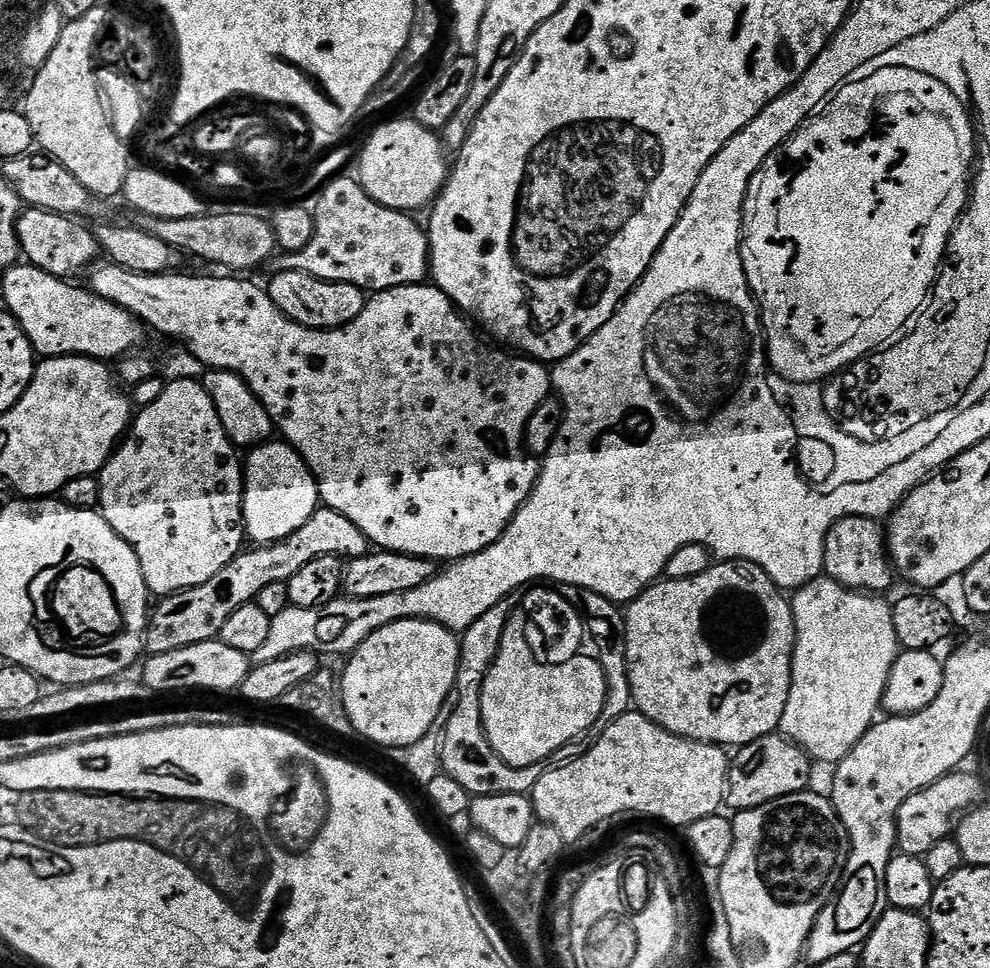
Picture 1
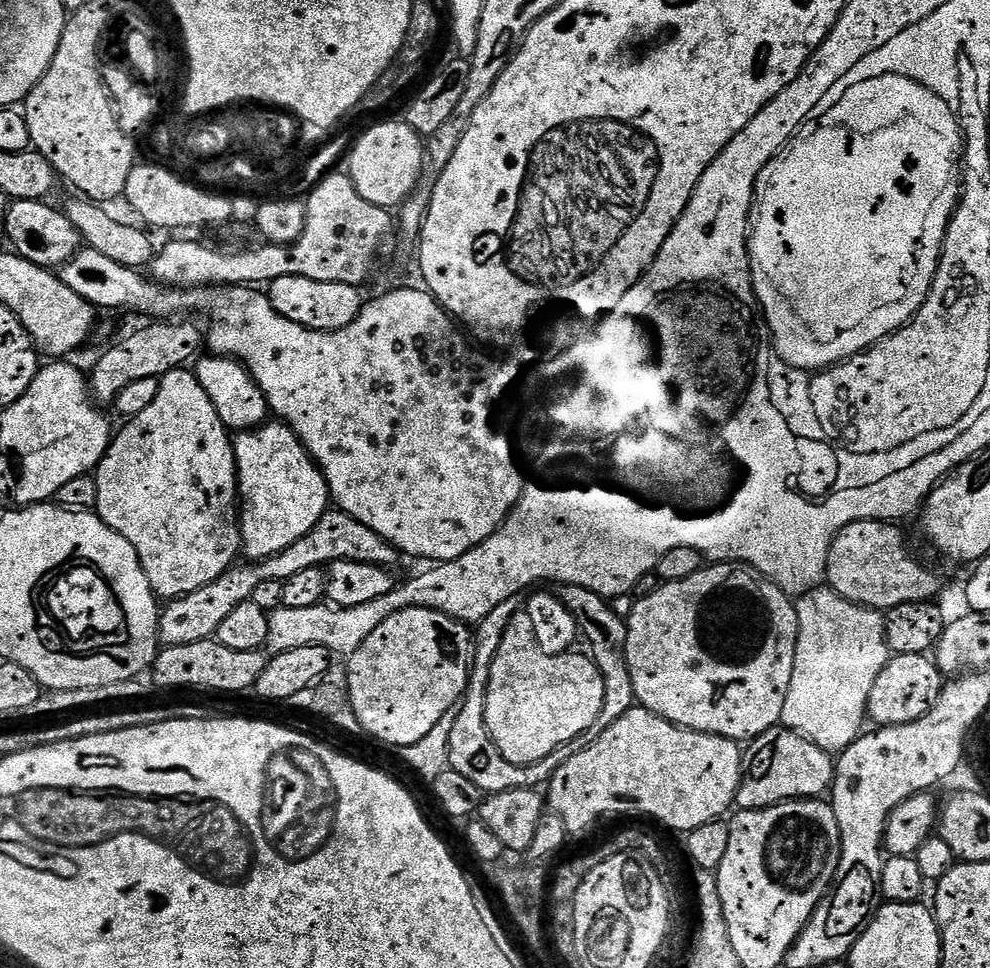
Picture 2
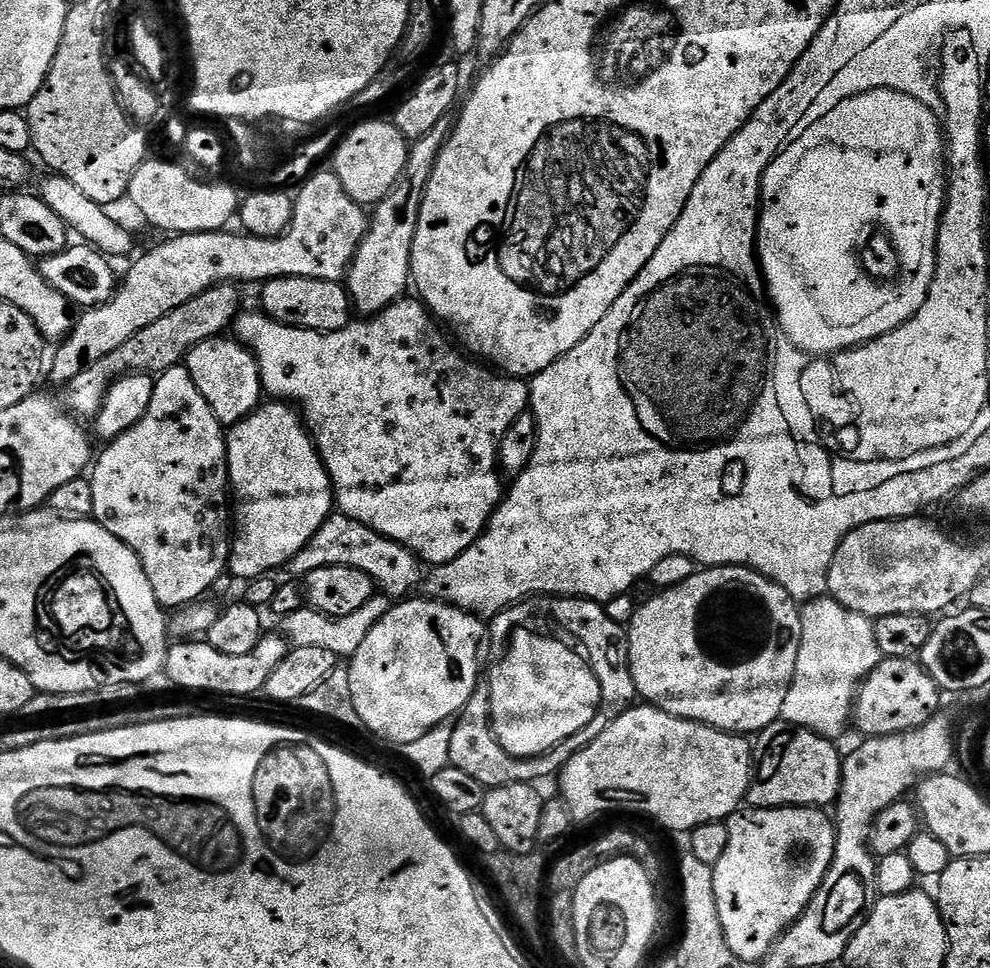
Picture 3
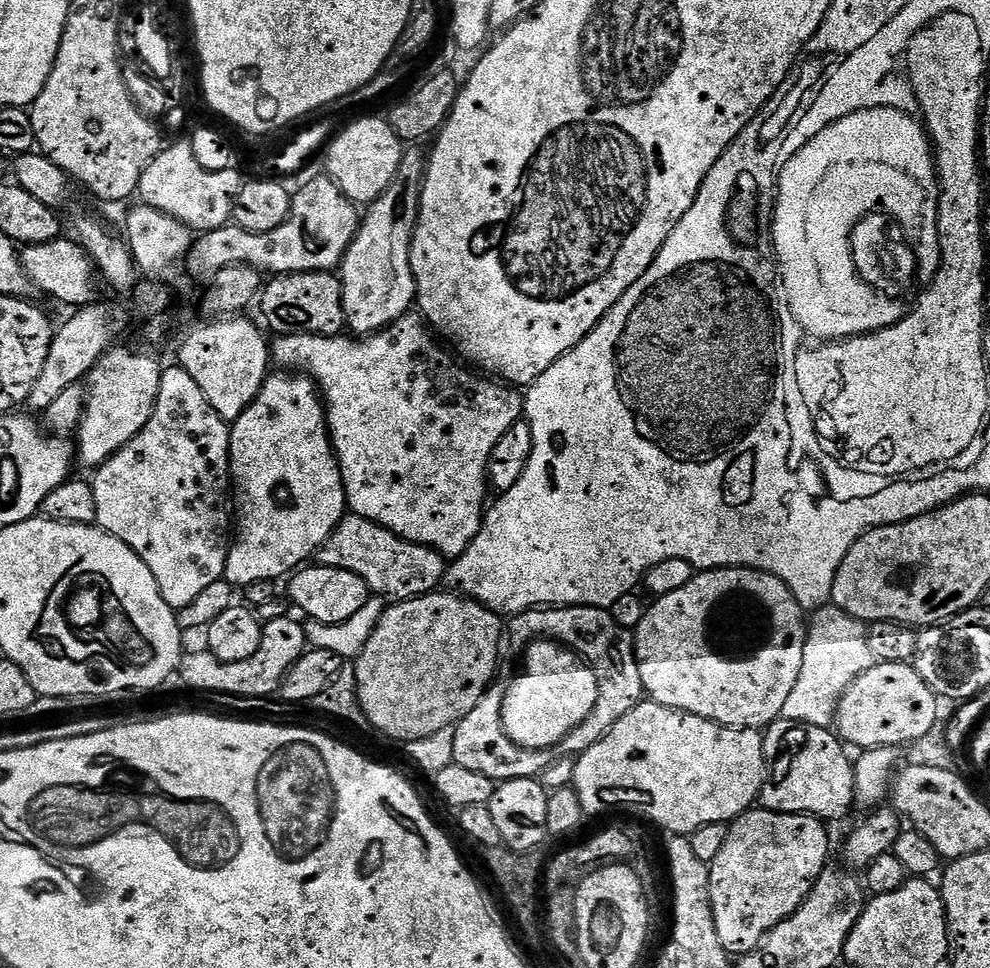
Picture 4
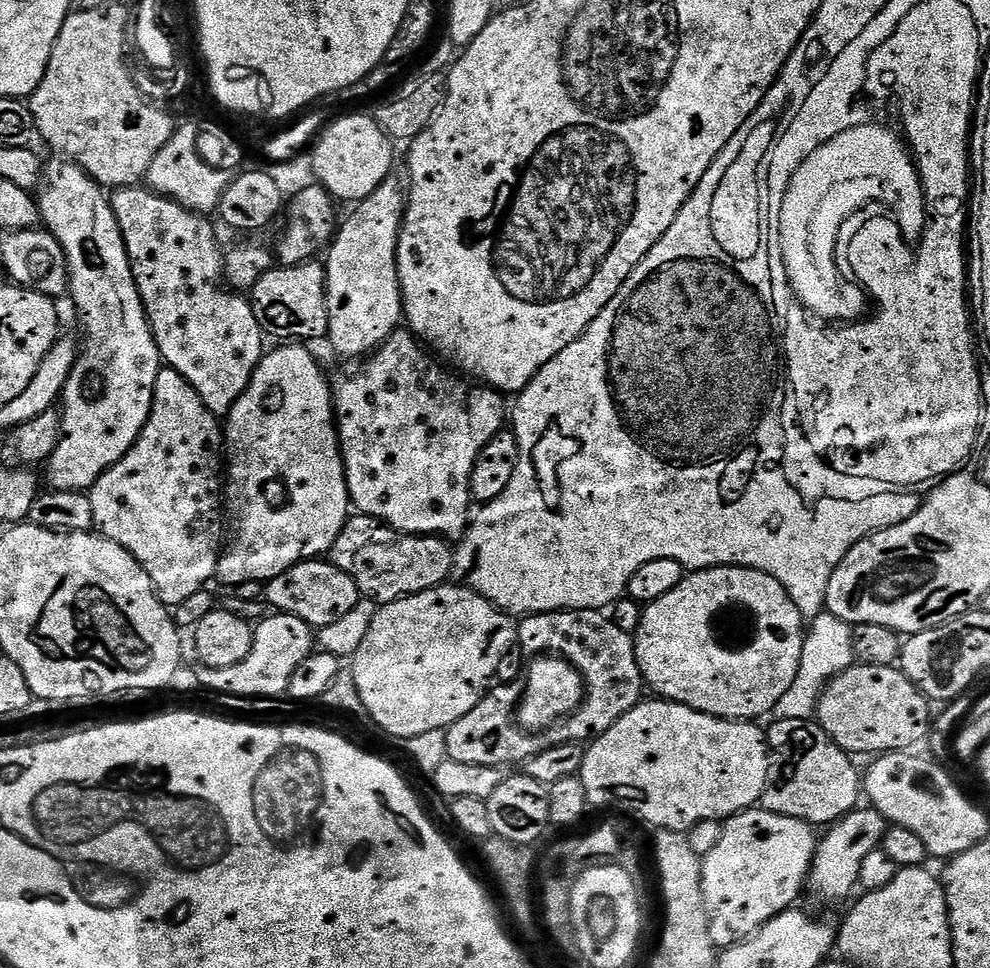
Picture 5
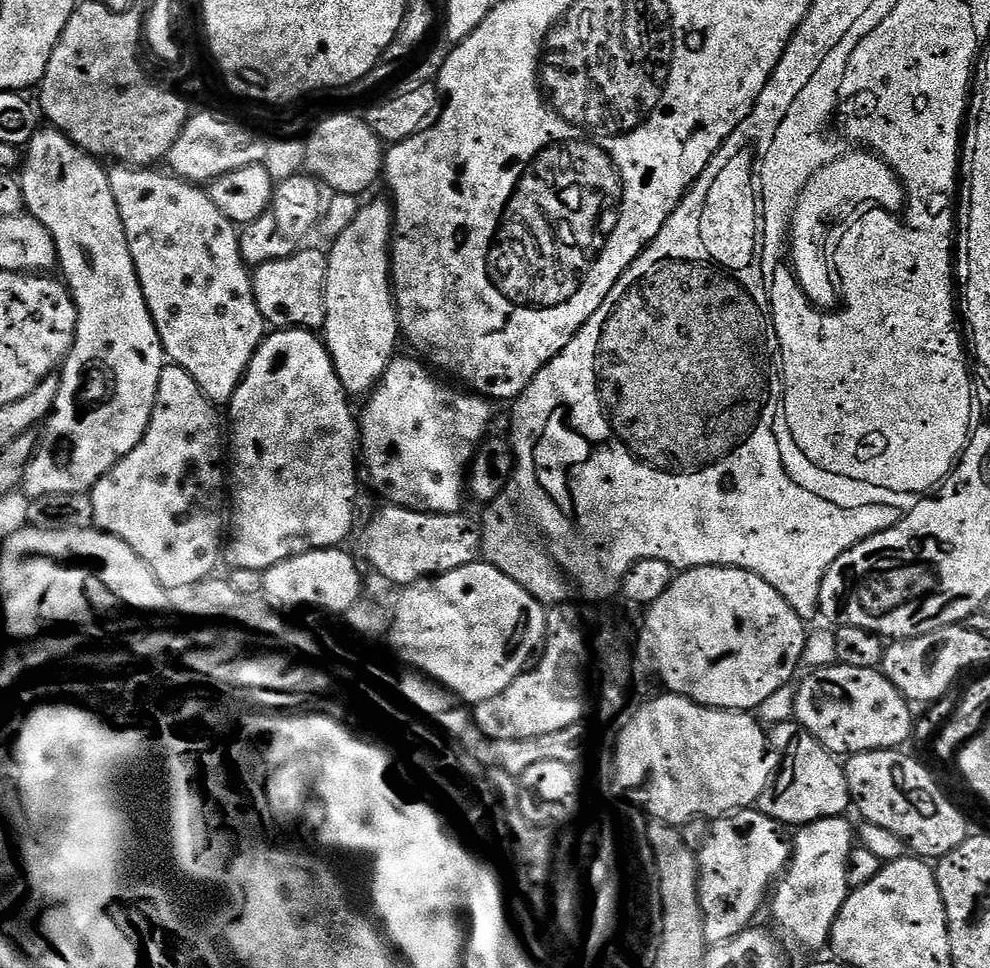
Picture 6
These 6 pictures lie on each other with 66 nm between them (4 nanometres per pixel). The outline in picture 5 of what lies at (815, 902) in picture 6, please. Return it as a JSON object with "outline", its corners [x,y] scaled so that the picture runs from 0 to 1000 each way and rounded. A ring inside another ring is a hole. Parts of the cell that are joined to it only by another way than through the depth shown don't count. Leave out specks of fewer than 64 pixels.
{"outline":[[[880,833],[866,834],[864,839],[844,848],[835,856],[836,860],[824,873],[824,884],[820,888],[820,900],[814,910],[815,920],[821,921],[828,930],[840,934],[843,930],[853,930],[866,916],[871,890],[875,882],[893,871],[893,863],[897,861],[899,852],[890,839]]]}

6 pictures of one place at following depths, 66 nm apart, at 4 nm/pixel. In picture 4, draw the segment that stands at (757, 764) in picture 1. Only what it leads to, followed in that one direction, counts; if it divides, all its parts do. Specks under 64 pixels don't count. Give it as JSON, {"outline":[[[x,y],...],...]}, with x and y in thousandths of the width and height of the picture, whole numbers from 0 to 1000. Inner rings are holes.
{"outline":[[[785,746],[779,749],[774,756],[774,781],[778,792],[768,814],[767,834],[778,839],[801,839],[807,843],[822,843],[833,849],[855,842],[857,834],[862,834],[865,824],[863,785],[860,780],[857,782],[856,776],[858,777],[858,774],[840,752],[799,746]]]}

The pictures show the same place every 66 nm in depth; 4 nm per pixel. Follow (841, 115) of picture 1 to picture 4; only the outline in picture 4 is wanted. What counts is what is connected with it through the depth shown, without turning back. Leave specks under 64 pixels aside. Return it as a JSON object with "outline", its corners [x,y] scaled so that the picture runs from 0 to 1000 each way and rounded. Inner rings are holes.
{"outline":[[[869,116],[869,120],[860,120],[858,124],[837,132],[800,165],[800,169],[796,169],[786,197],[788,213],[782,222],[783,245],[779,257],[788,262],[800,317],[804,326],[813,331],[812,335],[819,333],[821,339],[833,340],[839,349],[853,347],[853,343],[889,339],[889,335],[897,335],[897,331],[905,331],[905,326],[909,326],[909,318],[905,318],[905,314],[897,314],[897,310],[889,310],[885,302],[877,302],[873,293],[865,293],[865,285],[861,285],[861,277],[857,277],[856,246],[861,227],[865,227],[870,218],[884,212],[893,211],[913,231],[919,248],[916,254],[926,272],[930,291],[940,292],[945,285],[949,277],[949,243],[946,236],[949,188],[943,154],[934,136],[932,127],[921,116]]]}

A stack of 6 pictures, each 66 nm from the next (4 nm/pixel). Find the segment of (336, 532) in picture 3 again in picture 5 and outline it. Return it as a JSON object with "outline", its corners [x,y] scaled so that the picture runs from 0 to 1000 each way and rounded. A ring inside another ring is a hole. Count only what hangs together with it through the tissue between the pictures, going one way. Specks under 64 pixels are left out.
{"outline":[[[356,531],[329,577],[358,597],[367,619],[376,620],[383,626],[444,606],[456,596],[459,566],[443,554],[415,554],[413,550],[402,550],[377,533]]]}

